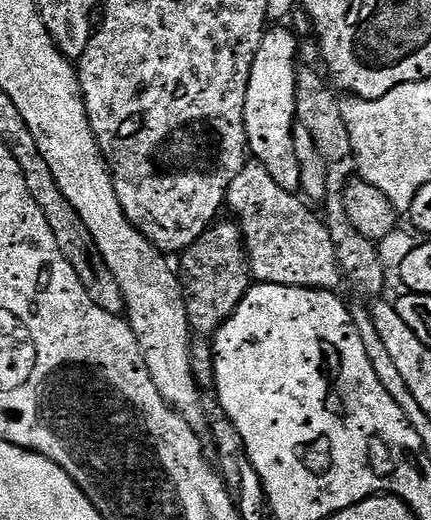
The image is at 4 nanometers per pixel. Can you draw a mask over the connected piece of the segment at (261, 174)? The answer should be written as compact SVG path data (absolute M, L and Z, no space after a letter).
M256 162L243 164L232 186L226 191L226 204L234 211L233 219L242 231L242 242L246 245L246 258L250 275L259 284L279 284L289 288L321 288L343 283L342 271L338 269L338 259L332 238L326 229L325 219L309 212L307 201L301 195L284 190L272 182L272 174Z

